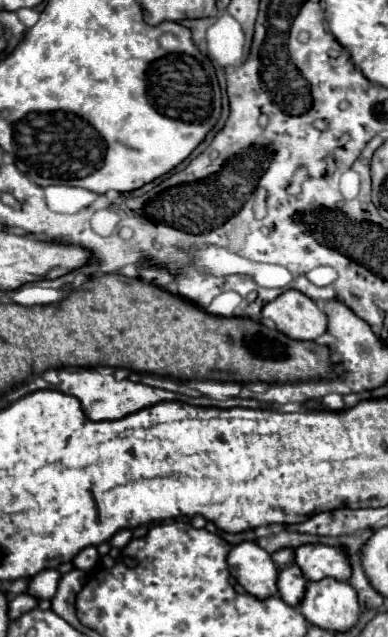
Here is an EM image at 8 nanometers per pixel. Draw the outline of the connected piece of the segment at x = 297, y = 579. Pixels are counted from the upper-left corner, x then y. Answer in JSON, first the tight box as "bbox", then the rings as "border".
{"bbox":[278,566,306,606],"border":[[[288,566],[286,570],[280,572],[278,576],[278,592],[280,598],[290,604],[290,606],[298,606],[302,602],[302,596],[306,592],[306,578],[302,576],[298,566]]]}

